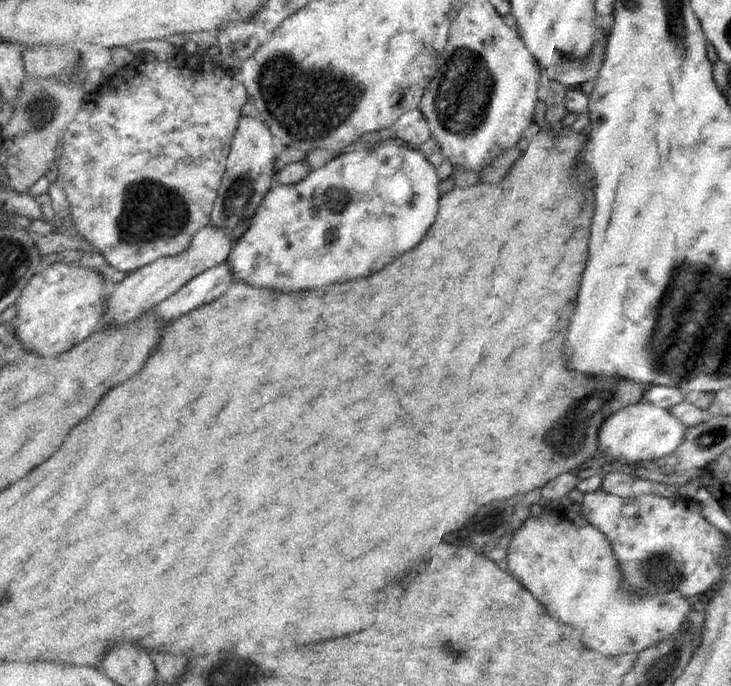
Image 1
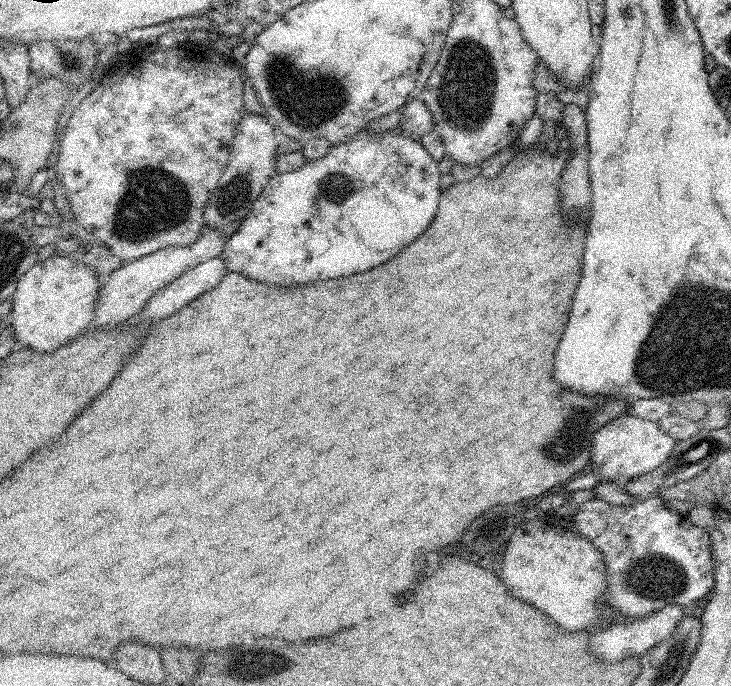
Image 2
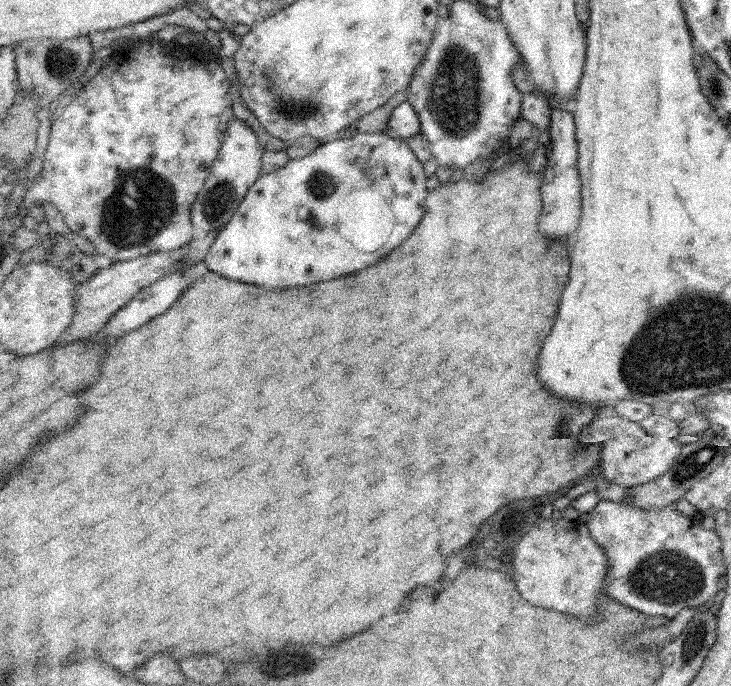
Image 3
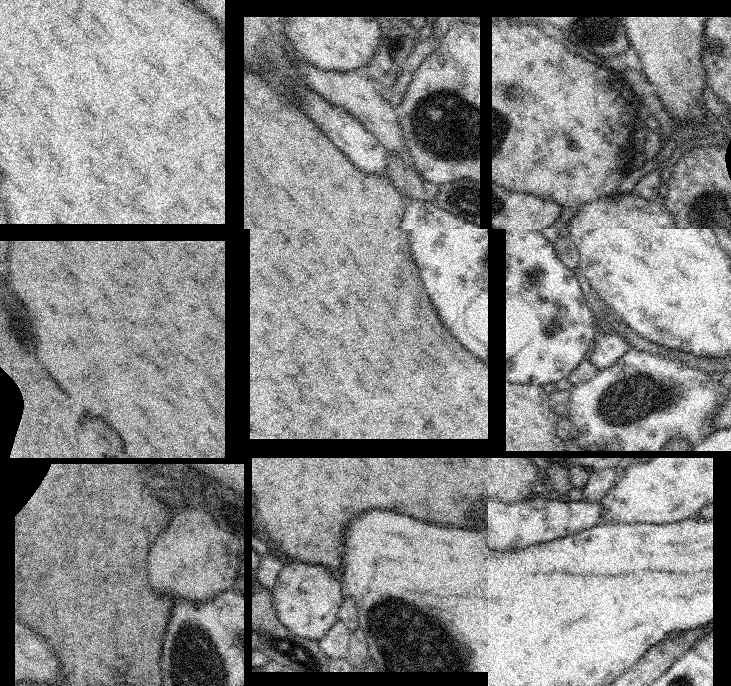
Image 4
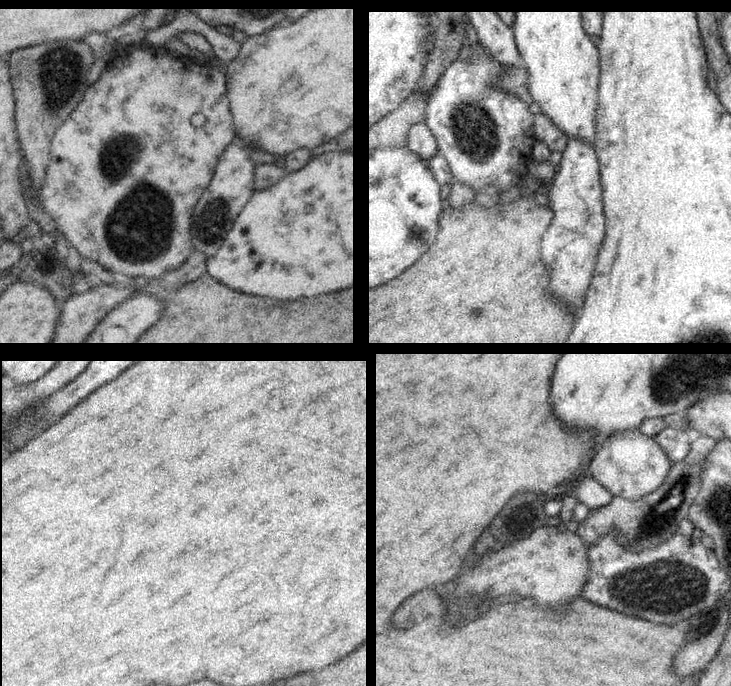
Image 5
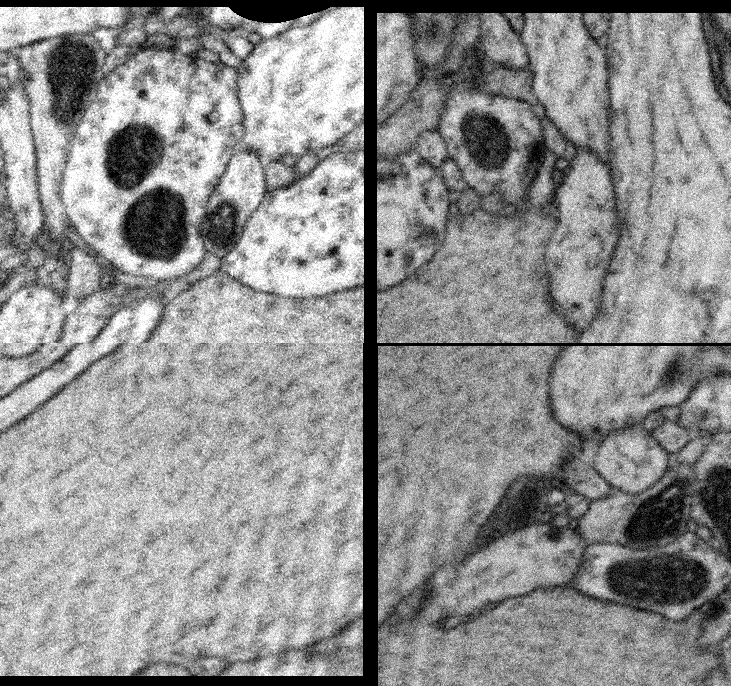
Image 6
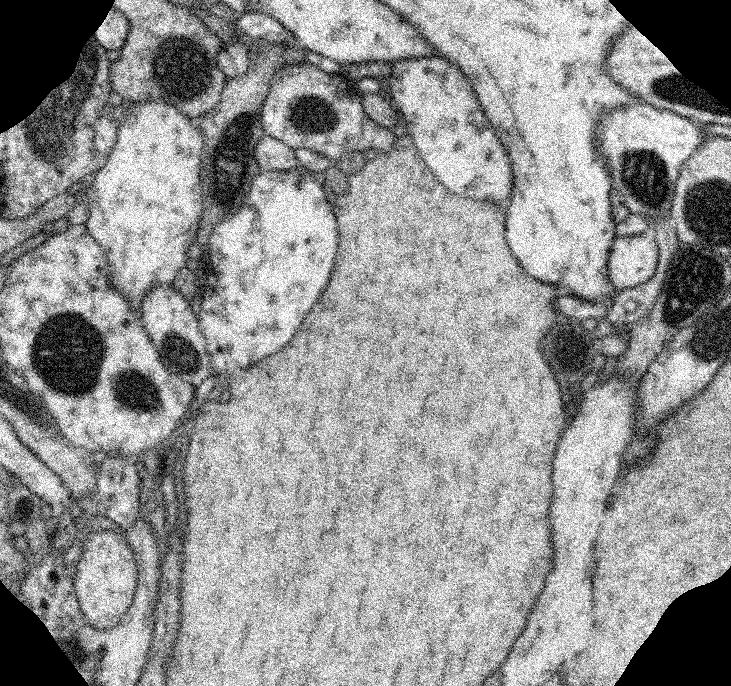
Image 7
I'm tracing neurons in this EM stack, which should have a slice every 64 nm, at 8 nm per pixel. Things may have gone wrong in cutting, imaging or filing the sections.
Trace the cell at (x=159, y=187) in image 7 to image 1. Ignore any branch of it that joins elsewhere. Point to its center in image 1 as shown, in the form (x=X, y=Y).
(x=349, y=66)

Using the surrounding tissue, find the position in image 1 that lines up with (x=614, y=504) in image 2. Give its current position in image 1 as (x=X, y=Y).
(x=617, y=493)

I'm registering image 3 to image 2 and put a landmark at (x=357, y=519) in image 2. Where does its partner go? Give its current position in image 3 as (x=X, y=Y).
(x=369, y=520)

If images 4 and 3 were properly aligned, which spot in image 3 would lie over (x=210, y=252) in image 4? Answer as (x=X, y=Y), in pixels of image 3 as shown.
(x=254, y=462)

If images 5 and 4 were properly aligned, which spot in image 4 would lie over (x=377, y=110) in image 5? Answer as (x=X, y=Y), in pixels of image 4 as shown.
(x=626, y=305)

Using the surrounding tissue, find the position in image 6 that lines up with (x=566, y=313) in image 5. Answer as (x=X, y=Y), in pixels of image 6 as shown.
(x=574, y=315)

